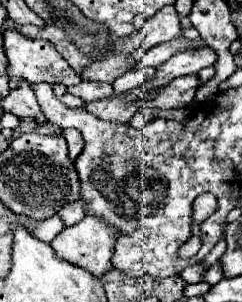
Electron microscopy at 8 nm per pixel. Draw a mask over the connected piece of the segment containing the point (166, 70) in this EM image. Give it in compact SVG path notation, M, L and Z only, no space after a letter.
M202 47L202 49L194 49L194 51L186 51L186 53L178 53L172 59L168 59L164 65L158 67L158 73L154 79L148 79L142 87L136 87L130 91L128 99L138 99L142 97L142 93L154 85L166 85L176 77L182 75L192 75L198 73L204 67L210 67L218 61L218 53L210 47Z

